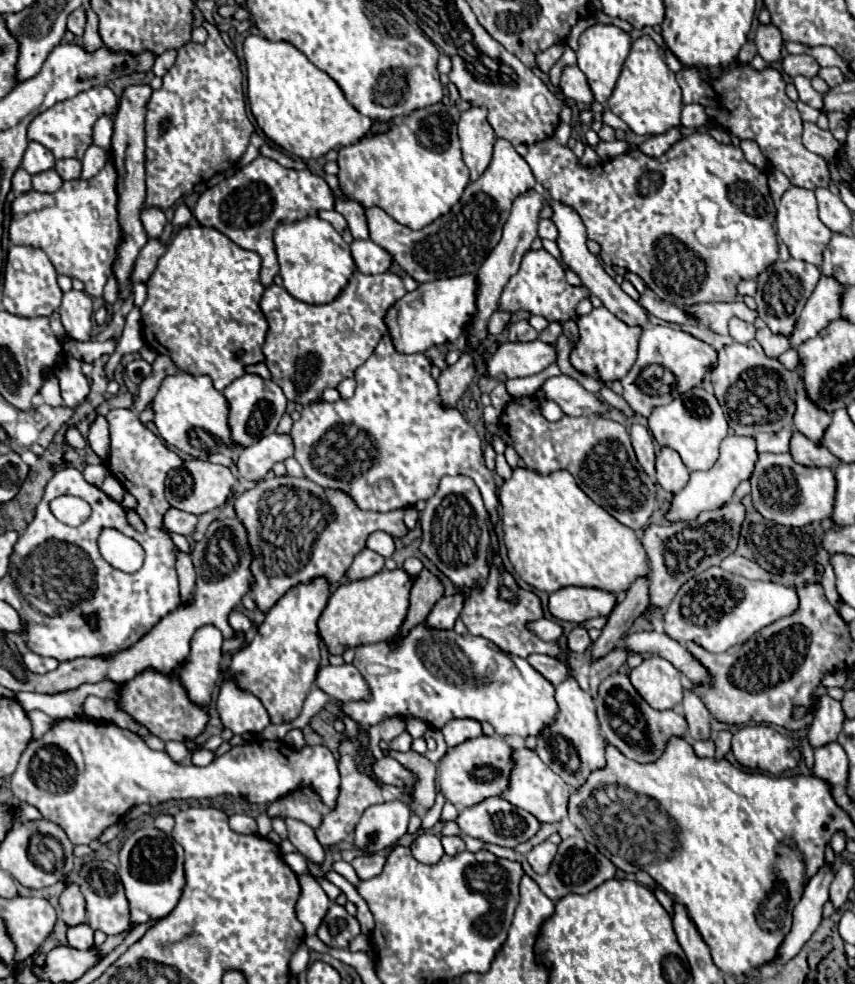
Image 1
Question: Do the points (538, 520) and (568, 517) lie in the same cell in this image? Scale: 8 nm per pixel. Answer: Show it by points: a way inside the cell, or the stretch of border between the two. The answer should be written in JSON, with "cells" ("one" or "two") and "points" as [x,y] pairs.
{"cells":"one","points":[[554,511]]}

